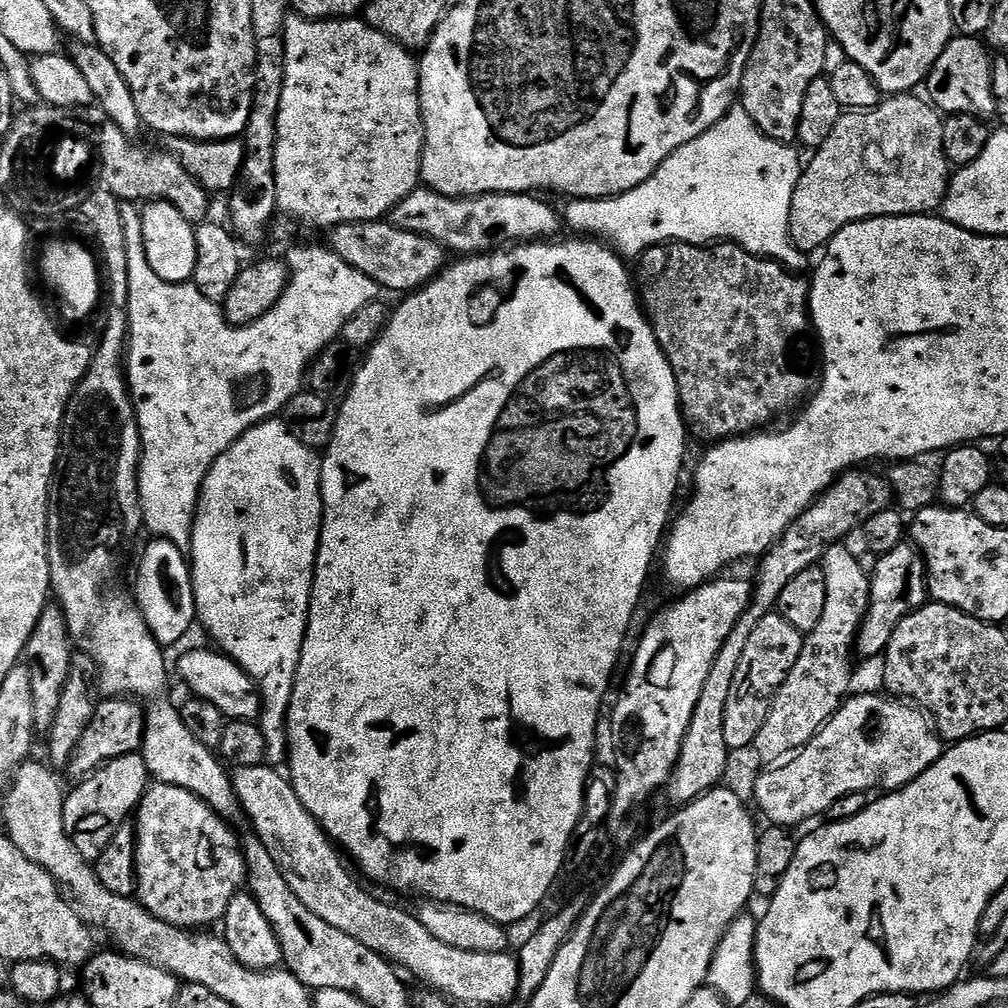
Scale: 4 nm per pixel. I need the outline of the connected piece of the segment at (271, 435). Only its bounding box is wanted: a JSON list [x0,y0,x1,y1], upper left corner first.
[190,419,324,729]

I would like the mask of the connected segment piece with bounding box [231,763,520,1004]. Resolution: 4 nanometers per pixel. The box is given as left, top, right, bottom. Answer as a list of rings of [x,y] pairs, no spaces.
[[[267,763],[258,766],[236,768],[231,773],[232,785],[244,808],[247,823],[252,823],[251,831],[260,837],[260,841],[270,850],[270,858],[280,867],[290,890],[310,910],[310,914],[318,914],[322,922],[334,926],[334,930],[342,930],[342,934],[350,934],[354,942],[362,942],[366,950],[374,950],[385,960],[392,961],[397,969],[403,970],[409,977],[417,976],[425,985],[425,989],[438,992],[445,998],[457,1000],[460,1004],[504,1004],[512,995],[517,995],[520,985],[520,969],[515,955],[508,956],[503,952],[479,952],[478,950],[454,950],[454,946],[446,946],[446,942],[438,942],[426,926],[422,926],[419,915],[407,912],[404,908],[395,908],[392,904],[383,904],[375,900],[354,877],[348,873],[349,865],[340,861],[341,853],[337,845],[328,839],[324,827],[317,822],[302,806],[298,794],[294,794],[291,779],[283,771],[275,772]]]

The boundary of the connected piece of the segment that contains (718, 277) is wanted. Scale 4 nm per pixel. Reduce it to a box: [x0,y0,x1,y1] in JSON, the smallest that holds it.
[634,242,814,442]

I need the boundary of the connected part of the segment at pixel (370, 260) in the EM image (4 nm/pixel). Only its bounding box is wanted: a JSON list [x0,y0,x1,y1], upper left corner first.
[327,220,446,294]

